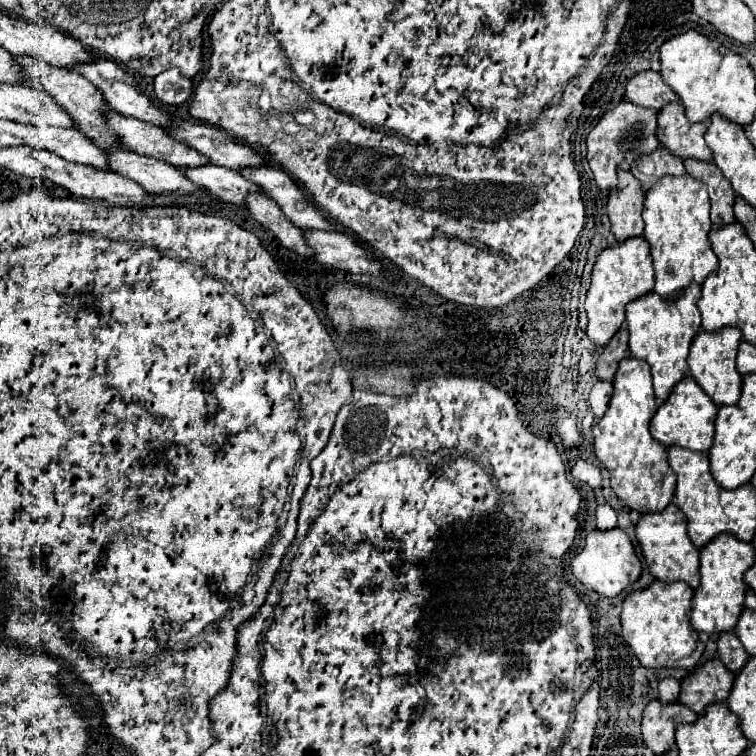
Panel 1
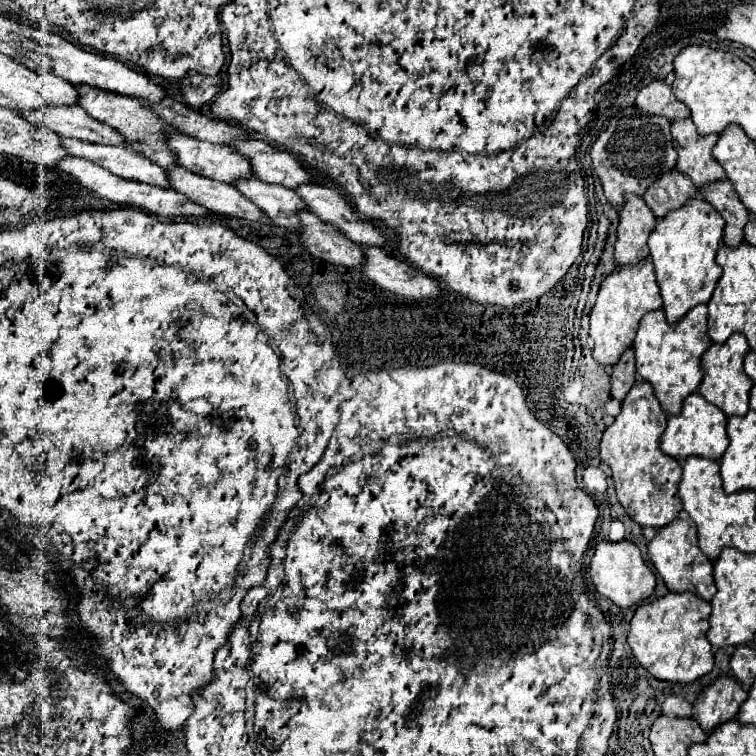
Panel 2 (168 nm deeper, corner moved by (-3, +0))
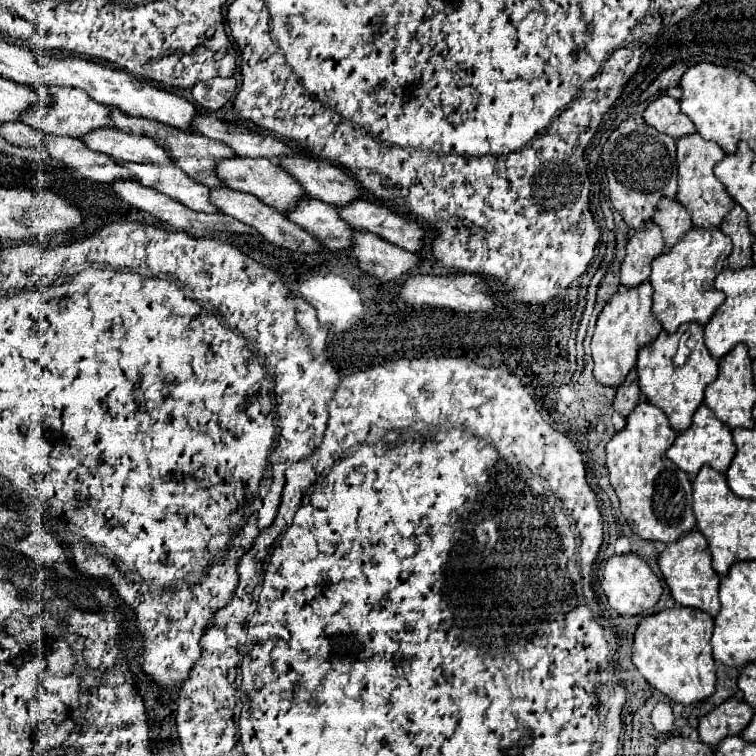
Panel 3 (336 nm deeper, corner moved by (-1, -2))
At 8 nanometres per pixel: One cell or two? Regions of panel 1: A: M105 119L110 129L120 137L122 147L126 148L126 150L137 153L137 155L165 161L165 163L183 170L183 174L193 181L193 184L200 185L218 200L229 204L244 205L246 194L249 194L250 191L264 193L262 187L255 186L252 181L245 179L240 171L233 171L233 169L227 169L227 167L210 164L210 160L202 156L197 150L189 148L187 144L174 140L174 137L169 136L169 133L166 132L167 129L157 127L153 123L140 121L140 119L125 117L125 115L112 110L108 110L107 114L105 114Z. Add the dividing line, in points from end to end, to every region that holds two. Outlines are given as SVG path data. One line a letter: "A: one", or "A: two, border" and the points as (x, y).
A: two, border (209, 164), (195, 167), (181, 169)

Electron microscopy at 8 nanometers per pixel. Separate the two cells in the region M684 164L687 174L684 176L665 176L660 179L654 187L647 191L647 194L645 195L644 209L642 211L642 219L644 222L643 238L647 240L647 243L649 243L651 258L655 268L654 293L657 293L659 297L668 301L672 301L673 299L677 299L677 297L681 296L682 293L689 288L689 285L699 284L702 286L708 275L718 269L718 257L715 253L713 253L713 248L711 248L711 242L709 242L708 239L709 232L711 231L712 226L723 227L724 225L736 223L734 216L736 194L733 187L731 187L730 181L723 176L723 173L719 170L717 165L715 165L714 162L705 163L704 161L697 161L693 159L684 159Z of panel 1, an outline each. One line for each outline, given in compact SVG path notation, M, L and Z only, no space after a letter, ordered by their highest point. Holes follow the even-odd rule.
M684 159L685 170L695 181L705 186L710 199L710 219L712 226L723 227L736 223L734 204L736 194L730 181L723 176L714 162L705 163L693 159Z
M691 175L665 176L647 191L644 209L643 238L650 247L655 268L654 293L672 301L681 296L692 284L702 284L719 267L708 236L712 228L710 199L705 186Z

